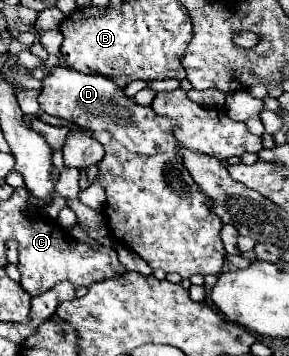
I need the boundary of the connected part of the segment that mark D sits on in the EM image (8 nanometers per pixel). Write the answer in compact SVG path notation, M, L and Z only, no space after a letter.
M54 66L54 68L48 72L48 76L42 80L42 92L40 92L40 96L38 96L38 102L40 102L40 108L42 108L46 114L52 114L52 116L58 116L58 118L76 122L78 126L84 126L84 128L92 130L92 132L94 132L94 138L104 146L106 156L104 156L104 160L98 164L98 168L100 168L100 174L98 174L98 176L100 176L100 180L102 180L102 184L104 184L104 188L106 188L106 204L108 204L108 208L104 210L104 216L106 216L106 220L108 220L108 228L110 228L112 236L114 236L118 242L122 242L122 244L126 244L130 250L134 250L134 252L136 252L140 258L144 258L144 260L148 262L148 266L154 268L154 270L156 270L156 268L162 268L164 272L176 272L176 274L180 274L182 278L190 278L192 274L220 274L220 272L222 272L224 254L226 254L224 244L222 244L222 240L220 240L222 222L220 222L220 218L216 218L216 216L212 214L208 198L200 192L200 188L194 184L192 176L188 174L188 170L182 166L180 158L176 156L176 138L174 138L174 134L172 134L172 132L174 132L174 126L176 126L174 120L164 118L164 116L158 116L150 106L138 106L132 98L126 98L126 96L122 94L122 88L116 86L110 78L104 78L104 76L100 76L100 74L80 74L78 70L70 70L68 66Z

